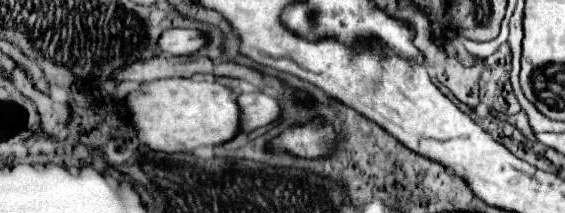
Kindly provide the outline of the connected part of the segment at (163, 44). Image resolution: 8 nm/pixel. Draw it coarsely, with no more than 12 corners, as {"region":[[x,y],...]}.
{"region":[[166,30],[158,38],[162,54],[194,54],[204,46],[196,30]]}

